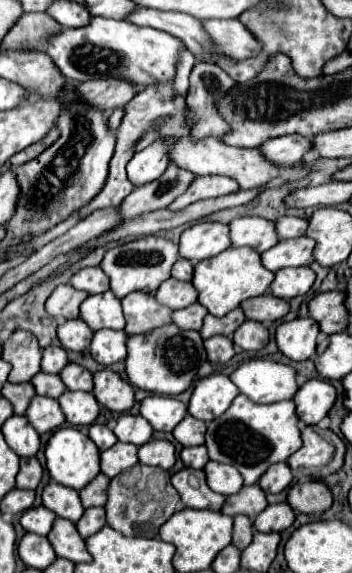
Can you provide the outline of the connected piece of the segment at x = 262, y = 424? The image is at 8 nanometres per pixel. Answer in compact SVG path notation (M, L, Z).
M239 394L223 416L207 424L205 446L209 458L221 464L235 466L245 484L255 484L261 474L275 462L285 462L293 452L301 448L301 434L297 428L297 414L293 400L275 404L255 404L247 396Z

